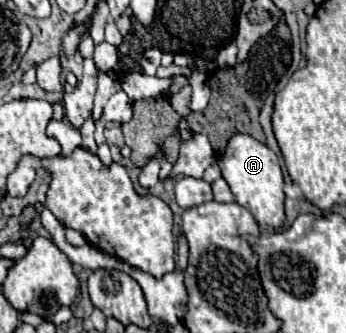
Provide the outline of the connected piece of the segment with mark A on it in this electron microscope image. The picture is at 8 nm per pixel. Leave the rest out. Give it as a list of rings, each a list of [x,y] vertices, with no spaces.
[[[236,134],[230,138],[226,152],[218,160],[222,178],[228,182],[236,202],[244,206],[260,224],[268,224],[274,230],[284,226],[284,176],[278,156],[262,142],[248,134]]]

